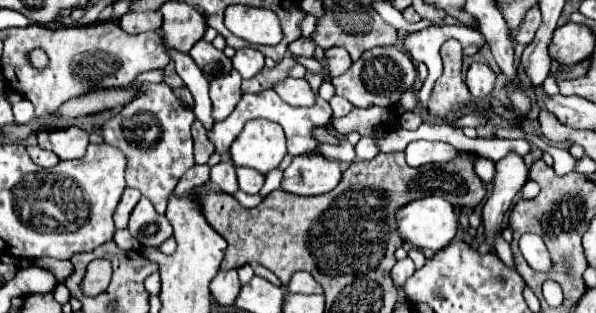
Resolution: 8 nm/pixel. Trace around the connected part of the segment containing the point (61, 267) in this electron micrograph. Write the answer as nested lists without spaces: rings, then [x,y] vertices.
[[[18,259],[18,264],[20,268],[30,267],[31,265],[36,267],[40,267],[40,265],[50,267],[50,271],[54,273],[54,277],[56,277],[58,283],[66,283],[66,279],[74,273],[74,267],[72,267],[70,261],[56,261],[56,259]]]

